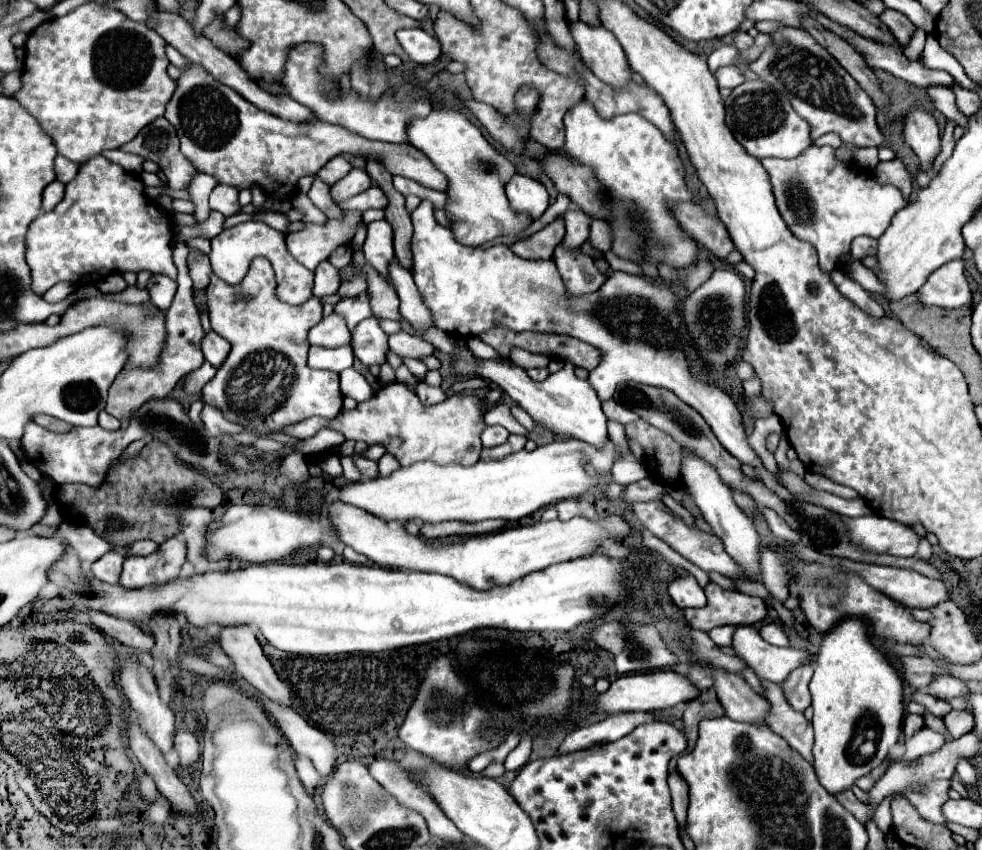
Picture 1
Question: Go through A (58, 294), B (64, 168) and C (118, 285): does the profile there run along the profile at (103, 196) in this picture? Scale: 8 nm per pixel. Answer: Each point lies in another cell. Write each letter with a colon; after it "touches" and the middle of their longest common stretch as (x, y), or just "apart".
A: touches (60, 282)
B: touches (74, 176)
C: touches (107, 275)

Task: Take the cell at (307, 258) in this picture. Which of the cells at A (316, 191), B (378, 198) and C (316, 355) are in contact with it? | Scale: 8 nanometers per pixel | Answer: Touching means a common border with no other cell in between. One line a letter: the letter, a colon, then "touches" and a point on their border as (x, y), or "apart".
A: touches (336, 218)
B: touches (352, 210)
C: apart

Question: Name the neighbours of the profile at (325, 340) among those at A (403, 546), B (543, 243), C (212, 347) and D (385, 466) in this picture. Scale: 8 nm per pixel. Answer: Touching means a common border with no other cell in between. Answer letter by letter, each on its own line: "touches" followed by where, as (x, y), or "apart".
A: apart
B: apart
C: apart
D: apart

